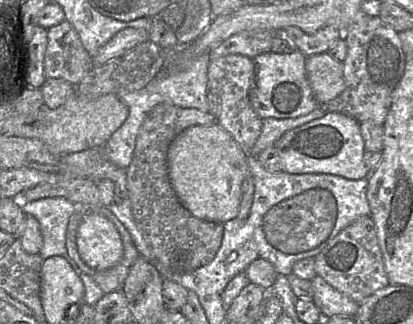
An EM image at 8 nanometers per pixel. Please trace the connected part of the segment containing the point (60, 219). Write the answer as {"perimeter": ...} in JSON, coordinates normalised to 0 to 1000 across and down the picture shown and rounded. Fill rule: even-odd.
{"perimeter":[[[148,608],[102,611],[65,627],[46,620],[46,639],[63,664],[82,670],[97,694],[102,762],[94,787],[102,802],[123,790],[148,790],[157,802],[182,809],[160,769],[160,707],[172,664],[208,639],[191,639]]]}

